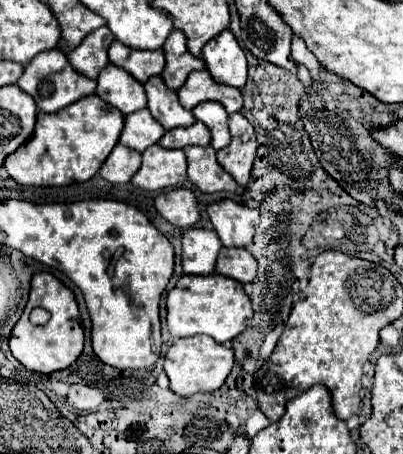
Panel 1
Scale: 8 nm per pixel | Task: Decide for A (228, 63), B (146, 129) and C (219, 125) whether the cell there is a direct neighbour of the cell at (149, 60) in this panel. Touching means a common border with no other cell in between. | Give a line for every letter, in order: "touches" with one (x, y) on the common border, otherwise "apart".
A: apart
B: apart
C: apart

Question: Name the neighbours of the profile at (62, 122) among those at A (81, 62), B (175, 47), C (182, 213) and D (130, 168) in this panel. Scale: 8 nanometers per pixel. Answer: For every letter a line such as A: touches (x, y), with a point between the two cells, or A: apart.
A: apart
B: apart
C: apart
D: touches (106, 158)

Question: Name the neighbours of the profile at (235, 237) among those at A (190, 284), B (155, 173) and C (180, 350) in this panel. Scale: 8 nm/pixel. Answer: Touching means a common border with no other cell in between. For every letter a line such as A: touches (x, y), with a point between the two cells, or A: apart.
A: apart
B: apart
C: apart

